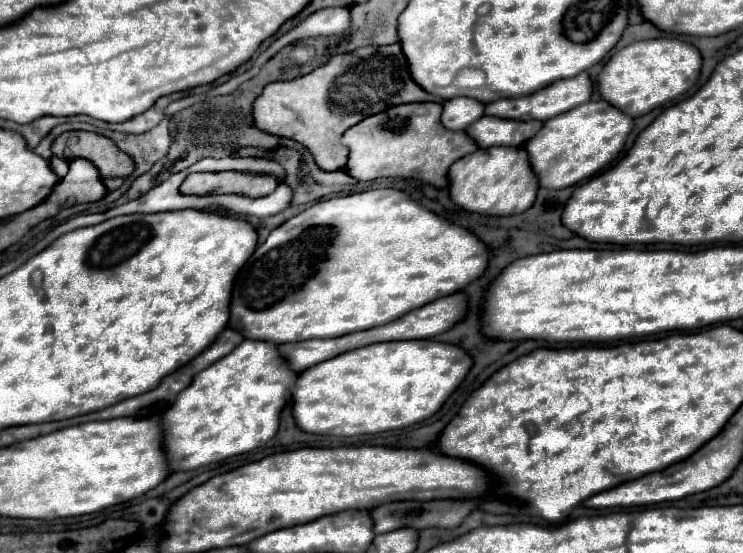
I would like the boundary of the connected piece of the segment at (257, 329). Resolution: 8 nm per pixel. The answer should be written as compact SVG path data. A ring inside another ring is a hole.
M371 189L347 197L335 197L329 201L315 203L313 207L305 209L303 213L291 217L277 229L273 229L265 243L261 243L253 255L249 257L247 265L237 273L233 293L231 293L231 305L229 305L229 325L231 329L237 329L245 339L253 341L269 341L275 345L281 345L285 341L307 341L309 337L343 337L347 333L355 333L361 329L373 329L377 325L385 325L389 321L395 321L397 317L403 317L405 313L419 309L421 305L427 305L429 301L435 301L445 295L453 295L461 291L465 285L469 285L473 279L477 279L485 267L487 267L487 247L469 231L463 231L445 219L425 211L421 205L411 201L403 191L399 189Z

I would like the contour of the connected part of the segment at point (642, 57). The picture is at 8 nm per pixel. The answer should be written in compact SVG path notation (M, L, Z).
M649 39L627 45L617 51L607 65L597 75L597 89L603 101L617 105L617 109L629 113L629 117L639 117L651 109L687 93L701 71L701 53L679 39Z

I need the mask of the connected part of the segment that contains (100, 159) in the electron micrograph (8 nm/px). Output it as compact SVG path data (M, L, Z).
M67 131L61 133L53 143L53 155L65 157L67 141L71 141L71 157L85 157L97 165L101 171L101 179L109 191L121 187L121 183L135 171L133 159L117 149L117 145L101 135L87 133L87 131Z

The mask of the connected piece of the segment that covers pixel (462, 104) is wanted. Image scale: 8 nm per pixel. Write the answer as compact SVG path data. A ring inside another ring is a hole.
M455 97L455 99L443 103L441 123L445 125L445 129L463 131L473 121L477 121L479 117L483 117L483 109L485 109L485 105L479 103L479 101L475 101L475 99Z

